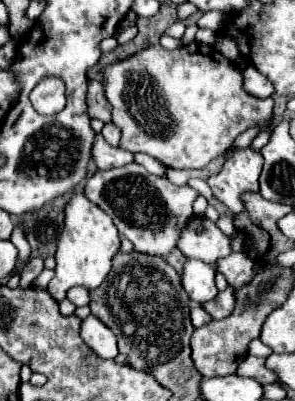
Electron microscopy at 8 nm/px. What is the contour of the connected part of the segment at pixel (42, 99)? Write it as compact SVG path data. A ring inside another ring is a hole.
M42 79L32 89L29 99L38 113L56 115L66 105L65 85L62 79Z

